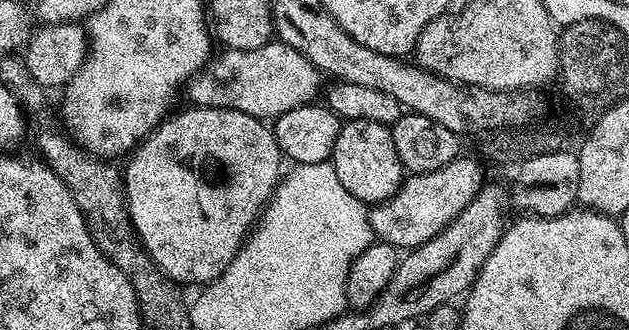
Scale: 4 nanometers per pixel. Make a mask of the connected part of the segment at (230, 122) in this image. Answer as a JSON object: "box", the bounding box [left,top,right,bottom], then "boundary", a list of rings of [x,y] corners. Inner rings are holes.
{"box":[123,106,283,288],"boundary":[[[202,106],[188,109],[182,114],[174,113],[166,117],[137,149],[128,155],[129,163],[126,164],[125,170],[123,166],[123,189],[137,239],[151,256],[153,263],[173,282],[194,282],[197,288],[201,288],[214,282],[246,245],[255,223],[262,217],[269,199],[273,197],[273,189],[282,177],[283,155],[277,146],[274,131],[260,118],[223,108]],[[207,154],[217,154],[221,164],[231,166],[233,178],[227,186],[215,188],[201,180],[197,166],[201,166],[201,160]]]}

